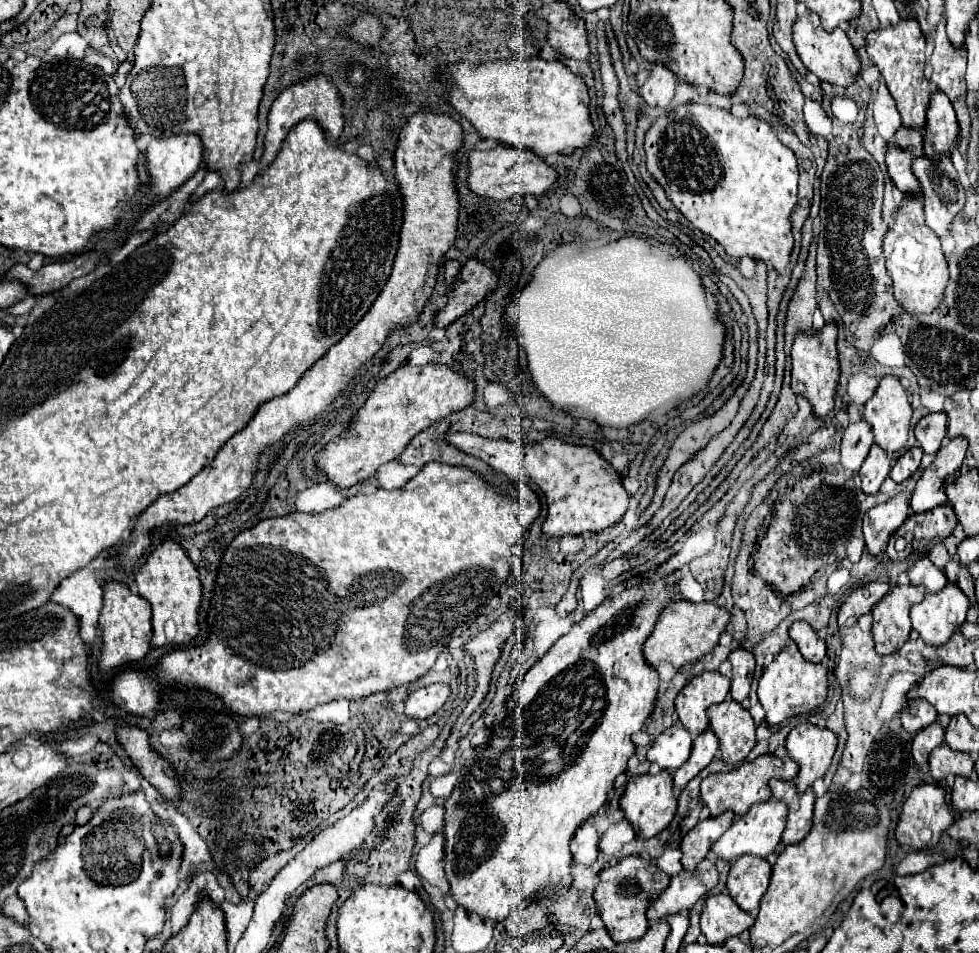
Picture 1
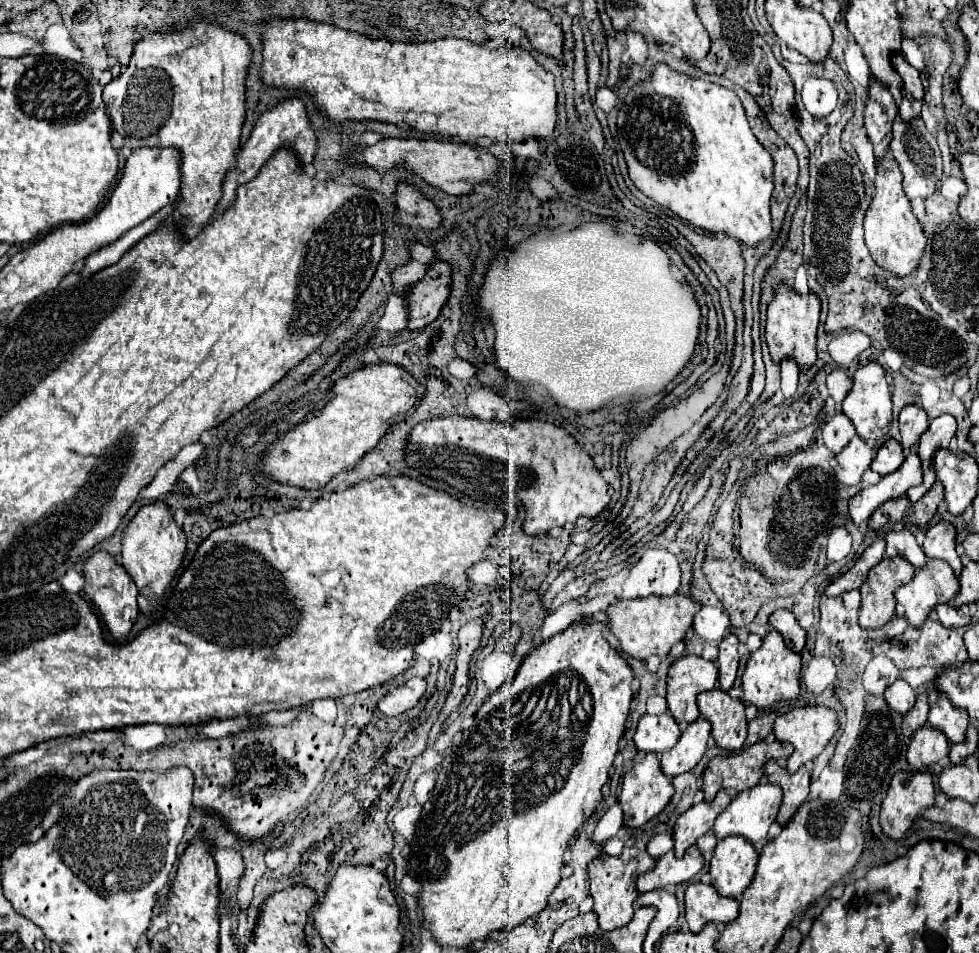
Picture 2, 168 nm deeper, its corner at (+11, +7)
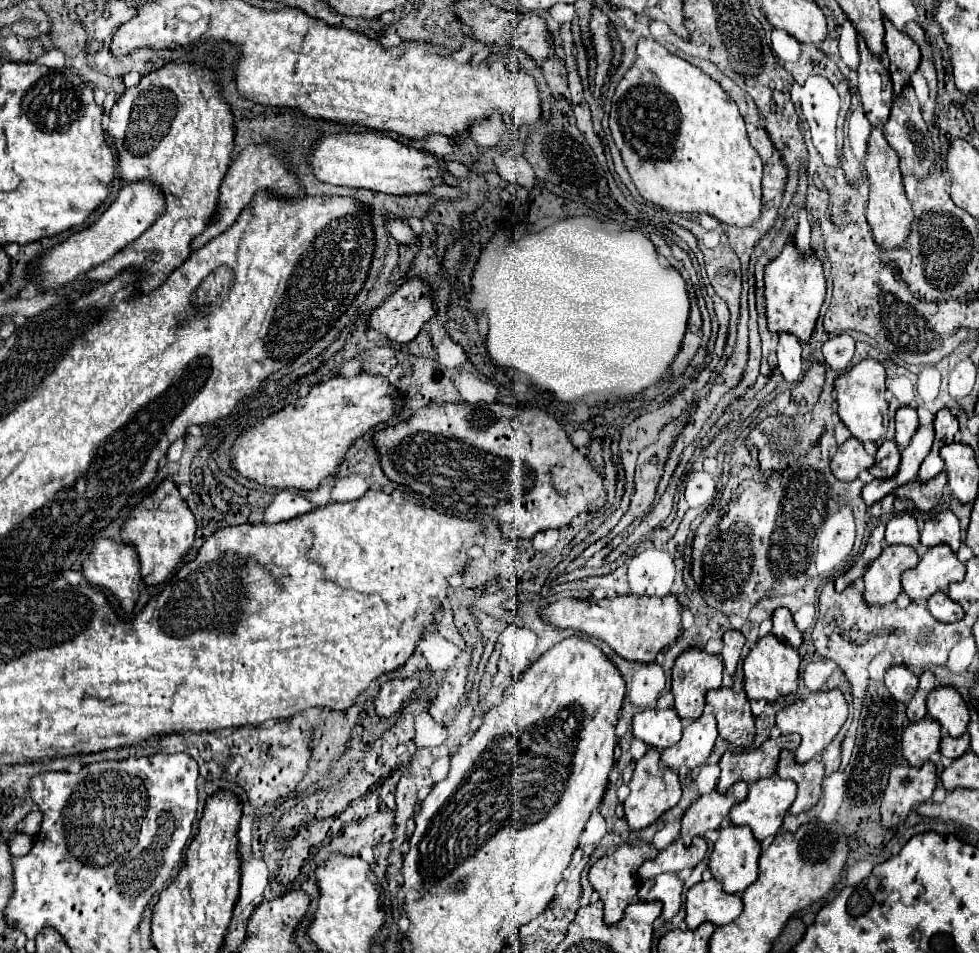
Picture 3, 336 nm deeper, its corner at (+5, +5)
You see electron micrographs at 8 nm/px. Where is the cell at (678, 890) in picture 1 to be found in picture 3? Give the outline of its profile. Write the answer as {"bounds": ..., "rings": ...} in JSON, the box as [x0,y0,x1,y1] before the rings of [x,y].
{"bounds":[638,838,706,880],"rings":[[[696,838],[692,840],[690,848],[686,848],[682,844],[682,840],[676,840],[672,842],[666,850],[662,850],[654,860],[648,860],[640,866],[638,870],[638,876],[642,880],[648,880],[648,878],[654,878],[658,874],[678,874],[682,872],[684,868],[696,868],[702,858],[706,856],[706,840],[704,838]]]}

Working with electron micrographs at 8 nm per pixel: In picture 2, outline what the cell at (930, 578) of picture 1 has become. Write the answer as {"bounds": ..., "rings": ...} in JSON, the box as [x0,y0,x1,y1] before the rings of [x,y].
{"bounds":[886,528,928,568],"rings":[[[906,528],[890,530],[886,534],[886,556],[888,558],[902,556],[902,558],[906,558],[916,568],[924,566],[924,562],[928,560],[924,550],[918,546],[914,534],[910,530],[906,530]]]}

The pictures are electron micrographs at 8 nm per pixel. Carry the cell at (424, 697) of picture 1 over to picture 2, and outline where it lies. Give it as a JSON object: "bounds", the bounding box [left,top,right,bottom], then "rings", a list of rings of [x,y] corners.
{"bounds":[378,678,426,716],"rings":[[[412,678],[406,684],[402,684],[398,688],[392,688],[378,702],[378,710],[384,716],[400,716],[400,714],[408,712],[410,708],[414,708],[418,704],[424,690],[426,690],[426,680],[424,678]]]}

